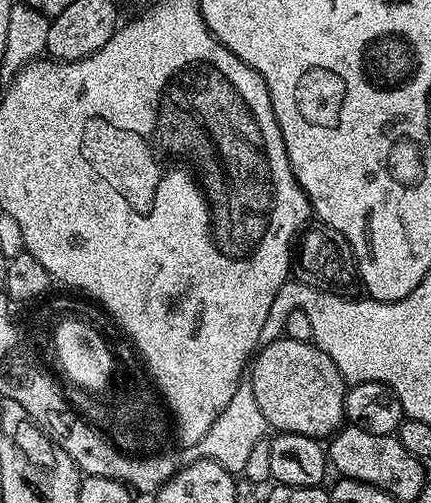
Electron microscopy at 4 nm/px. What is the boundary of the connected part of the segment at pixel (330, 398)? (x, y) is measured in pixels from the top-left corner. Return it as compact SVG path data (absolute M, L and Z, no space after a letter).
M282 336L265 344L251 362L250 382L259 410L273 430L328 439L345 424L345 379L334 359L315 343Z

